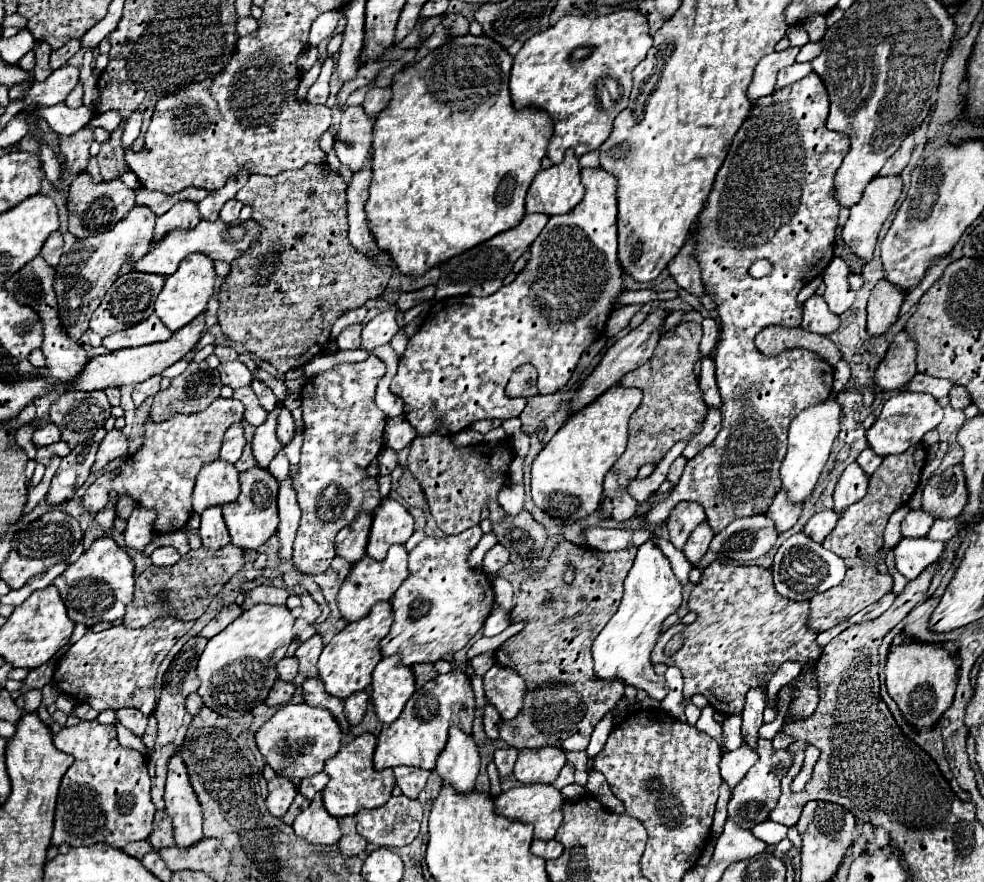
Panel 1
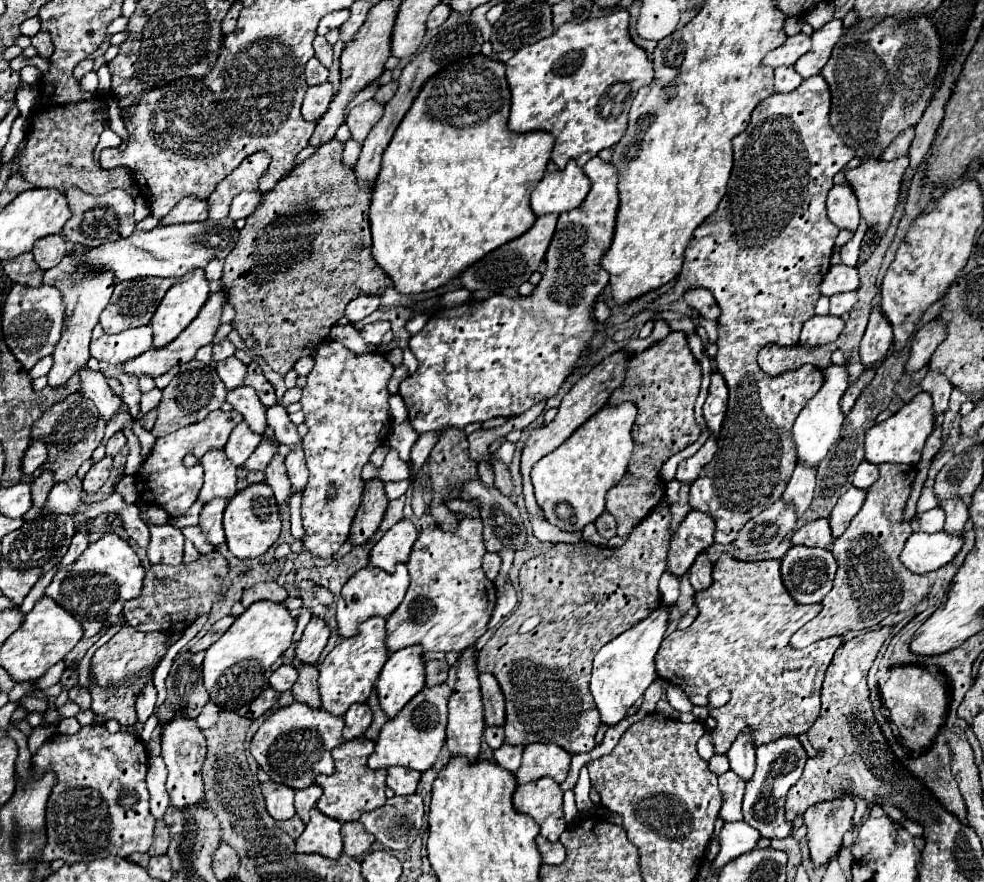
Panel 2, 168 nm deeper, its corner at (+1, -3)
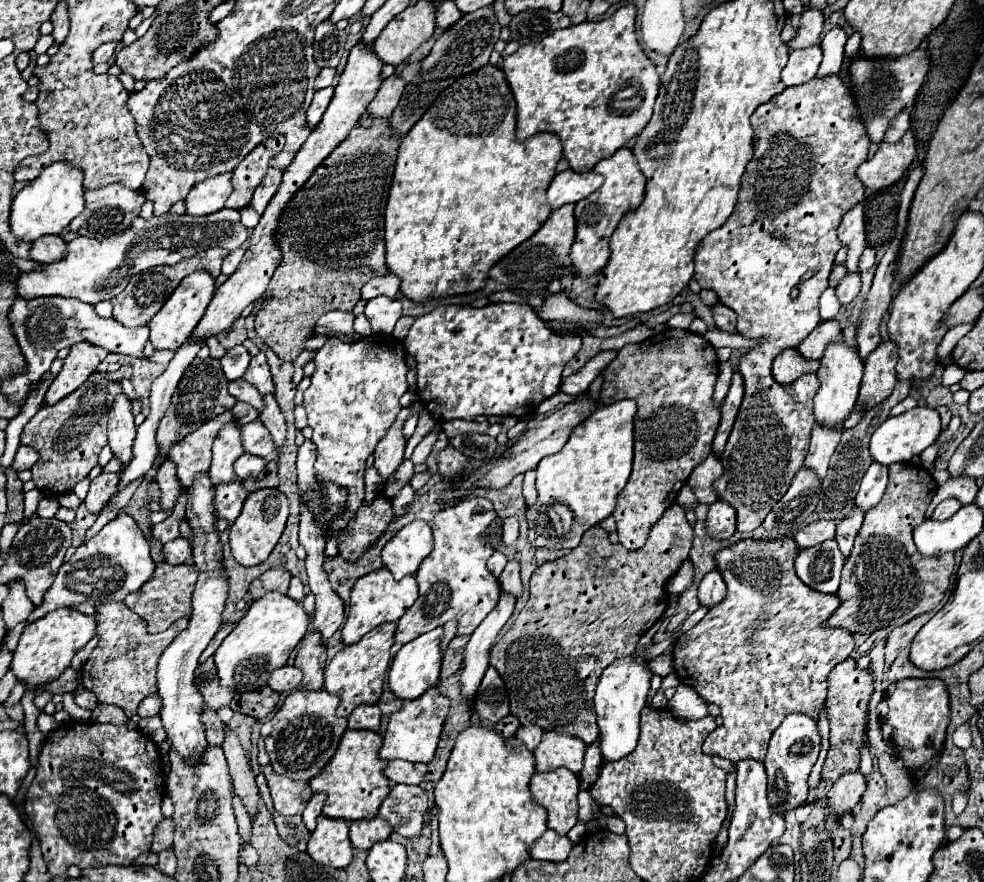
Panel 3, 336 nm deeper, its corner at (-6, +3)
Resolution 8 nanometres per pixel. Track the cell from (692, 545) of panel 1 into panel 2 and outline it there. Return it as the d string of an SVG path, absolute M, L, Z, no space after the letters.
M699 555L695 559L695 565L689 571L689 581L691 581L691 585L693 585L695 591L705 591L705 589L711 587L711 583L713 583L711 567L713 565L709 563L709 559L705 555Z

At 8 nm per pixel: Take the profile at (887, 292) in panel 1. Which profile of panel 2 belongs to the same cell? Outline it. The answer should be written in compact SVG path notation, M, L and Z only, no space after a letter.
M875 307L871 311L871 319L869 319L867 331L865 331L865 335L861 339L861 347L859 347L863 367L871 369L875 365L881 365L889 353L891 343L893 343L891 325L879 315L879 307Z

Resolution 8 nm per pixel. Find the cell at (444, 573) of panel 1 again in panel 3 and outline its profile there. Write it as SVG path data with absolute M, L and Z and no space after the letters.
M472 497L452 505L452 509L442 509L436 513L432 523L434 549L416 571L420 595L416 603L398 619L394 633L396 643L406 645L408 641L444 625L450 619L458 623L458 635L472 635L474 629L484 621L484 617L496 607L500 599L500 583L488 571L486 561L494 549L486 547L482 535L488 533L496 511L488 499Z

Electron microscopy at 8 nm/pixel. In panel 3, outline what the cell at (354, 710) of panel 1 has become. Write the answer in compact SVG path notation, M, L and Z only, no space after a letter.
M360 705L352 711L348 717L348 727L350 729L370 729L378 731L380 727L380 709L378 705Z

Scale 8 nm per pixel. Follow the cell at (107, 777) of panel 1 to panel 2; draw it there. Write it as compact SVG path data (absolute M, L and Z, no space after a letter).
M103 725L81 727L81 731L75 735L57 733L49 737L31 761L31 771L35 779L39 779L45 771L55 773L55 787L49 795L45 815L47 843L43 851L35 855L35 861L53 863L55 859L61 859L71 865L77 861L93 861L109 855L127 859L131 853L147 853L153 841L155 827L155 817L149 813L149 791L145 785L147 761L147 749L135 735L127 731L109 733Z

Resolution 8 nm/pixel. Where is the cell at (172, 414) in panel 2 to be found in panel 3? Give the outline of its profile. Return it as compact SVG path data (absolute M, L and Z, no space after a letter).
M208 357L208 359L194 359L190 363L190 367L184 371L180 383L178 383L178 389L172 397L172 403L164 415L164 419L160 421L160 427L156 431L156 441L158 441L158 447L162 449L162 453L166 455L168 449L180 441L182 437L186 437L188 433L196 431L200 427L200 423L208 421L208 419L214 419L216 415L228 411L234 407L234 397L230 397L228 393L228 379L220 367L220 361L214 359L214 357Z

